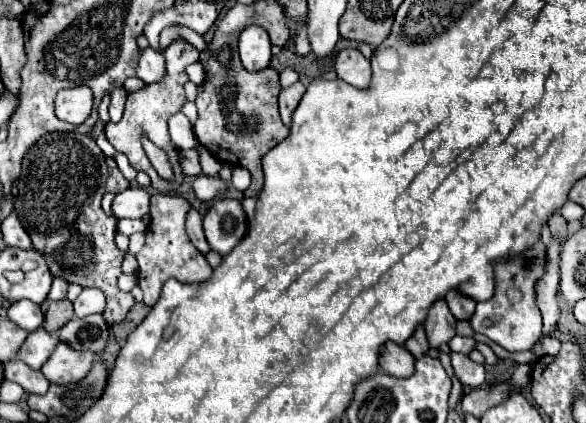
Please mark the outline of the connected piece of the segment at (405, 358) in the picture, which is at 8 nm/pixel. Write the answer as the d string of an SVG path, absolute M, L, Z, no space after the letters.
M387 342L379 356L379 368L395 378L409 378L415 372L415 358L405 346Z

